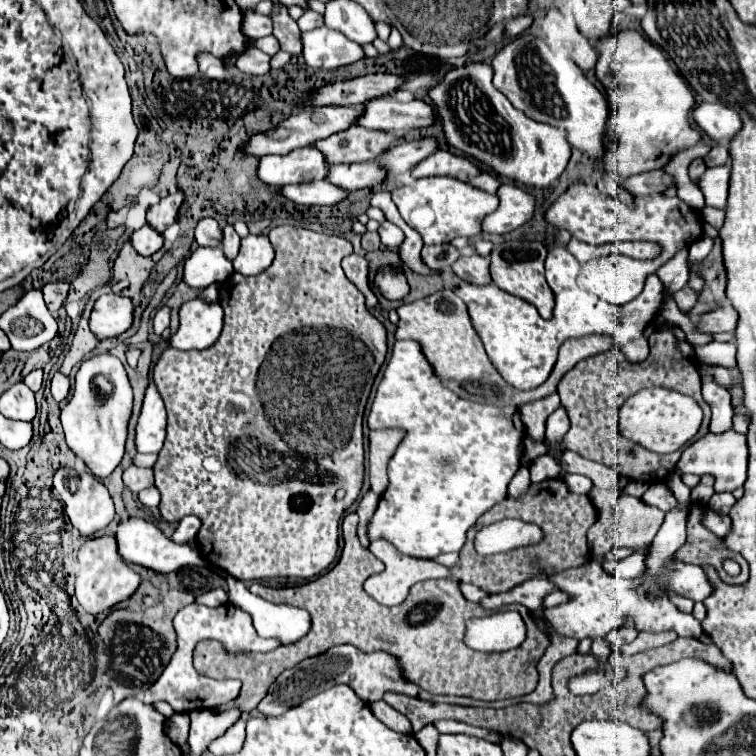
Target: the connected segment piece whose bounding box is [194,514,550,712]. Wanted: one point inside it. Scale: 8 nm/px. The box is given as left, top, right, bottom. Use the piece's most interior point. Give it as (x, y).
(425, 632)

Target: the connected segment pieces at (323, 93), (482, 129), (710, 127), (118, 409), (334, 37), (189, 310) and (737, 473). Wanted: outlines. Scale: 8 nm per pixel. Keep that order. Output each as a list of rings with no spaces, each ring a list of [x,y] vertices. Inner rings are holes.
[[[368,74],[346,82],[332,82],[312,94],[312,106],[356,106],[374,98],[388,96],[404,84],[404,78],[394,74]]]
[[[470,64],[470,66],[462,66],[456,70],[450,70],[442,82],[438,86],[434,86],[430,90],[430,98],[436,104],[436,112],[444,124],[444,132],[448,142],[458,148],[460,152],[464,152],[470,158],[476,158],[484,164],[488,164],[496,174],[512,178],[520,184],[526,186],[538,186],[538,188],[548,188],[550,184],[554,184],[560,174],[564,172],[572,148],[566,142],[566,132],[560,128],[554,128],[550,124],[540,124],[534,122],[530,118],[526,118],[520,110],[516,110],[508,98],[498,92],[492,84],[492,68],[488,64]]]
[[[702,102],[694,108],[694,120],[696,124],[716,142],[730,142],[742,126],[740,114],[736,110],[724,106],[724,104],[708,104]]]
[[[98,354],[82,362],[76,372],[76,388],[72,400],[62,408],[62,426],[66,432],[66,444],[70,450],[84,460],[90,472],[104,480],[112,470],[122,462],[124,444],[128,436],[128,420],[132,414],[132,388],[126,376],[122,362],[110,354]],[[96,376],[106,376],[114,386],[114,392],[108,398],[100,398],[96,392]]]
[[[326,26],[304,32],[304,62],[310,68],[336,70],[340,66],[350,66],[362,58],[366,58],[360,44],[348,40],[338,30],[328,30]]]
[[[194,298],[180,308],[180,326],[188,326],[188,346],[192,346],[192,350],[208,348],[220,336],[222,306]]]
[[[736,430],[720,432],[720,434],[704,434],[700,440],[692,442],[678,462],[680,472],[692,472],[698,476],[712,474],[716,478],[716,492],[732,492],[734,488],[742,486],[746,482],[746,468],[748,468],[748,444],[746,434],[740,434]]]

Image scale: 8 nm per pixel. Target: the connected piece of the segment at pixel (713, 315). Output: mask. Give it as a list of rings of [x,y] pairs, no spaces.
[[[724,304],[712,312],[706,312],[702,316],[702,320],[696,324],[696,328],[700,332],[706,332],[706,334],[714,334],[714,332],[734,332],[736,330],[736,322],[738,322],[738,316],[736,316],[736,310],[734,306],[730,304]]]

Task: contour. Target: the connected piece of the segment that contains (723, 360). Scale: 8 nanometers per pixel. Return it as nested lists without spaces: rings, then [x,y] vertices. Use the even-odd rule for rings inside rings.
[[[712,340],[712,342],[696,348],[696,358],[700,358],[704,364],[734,368],[736,366],[736,344]]]

